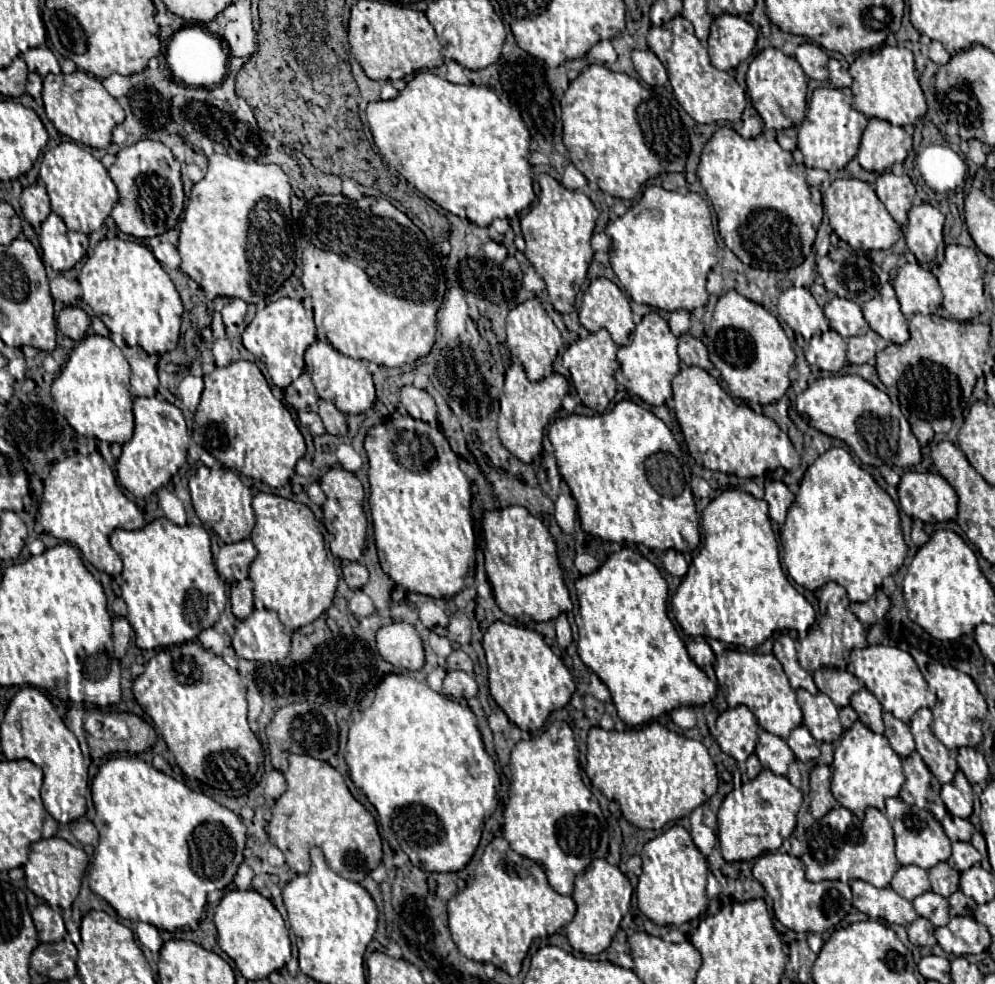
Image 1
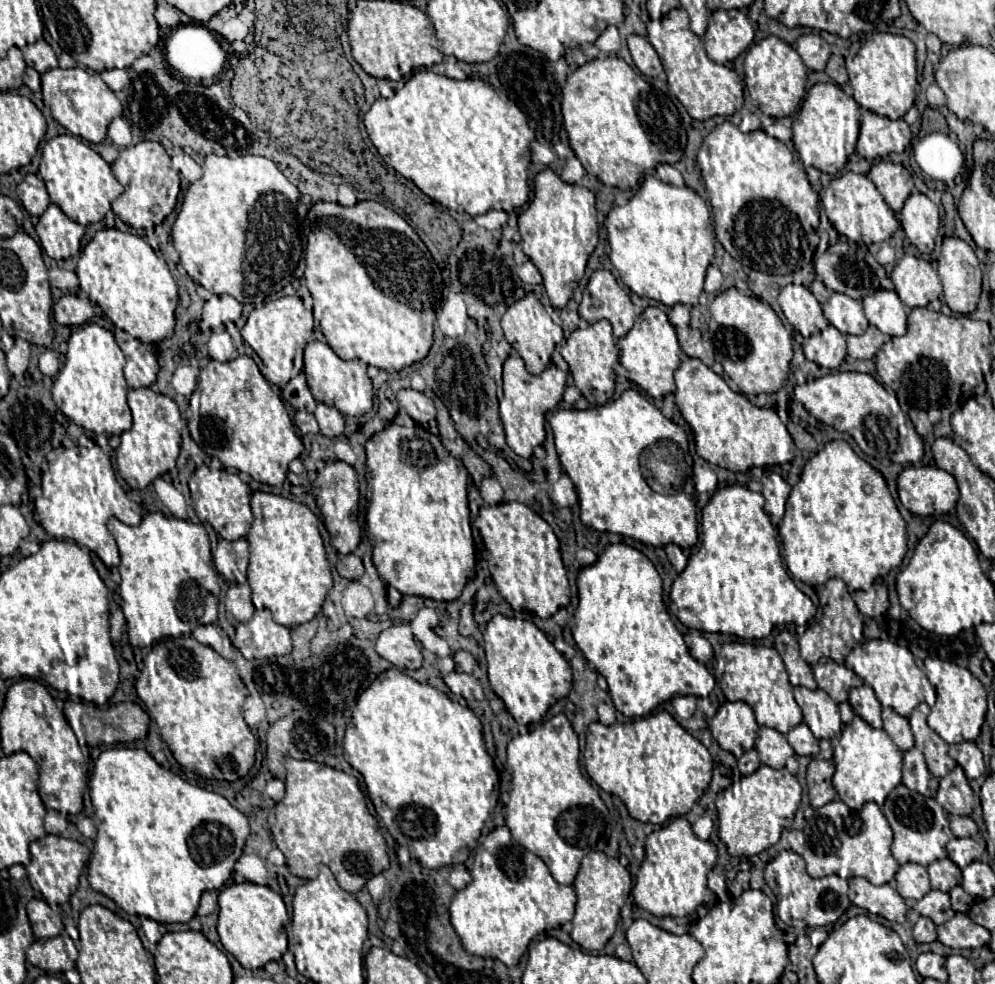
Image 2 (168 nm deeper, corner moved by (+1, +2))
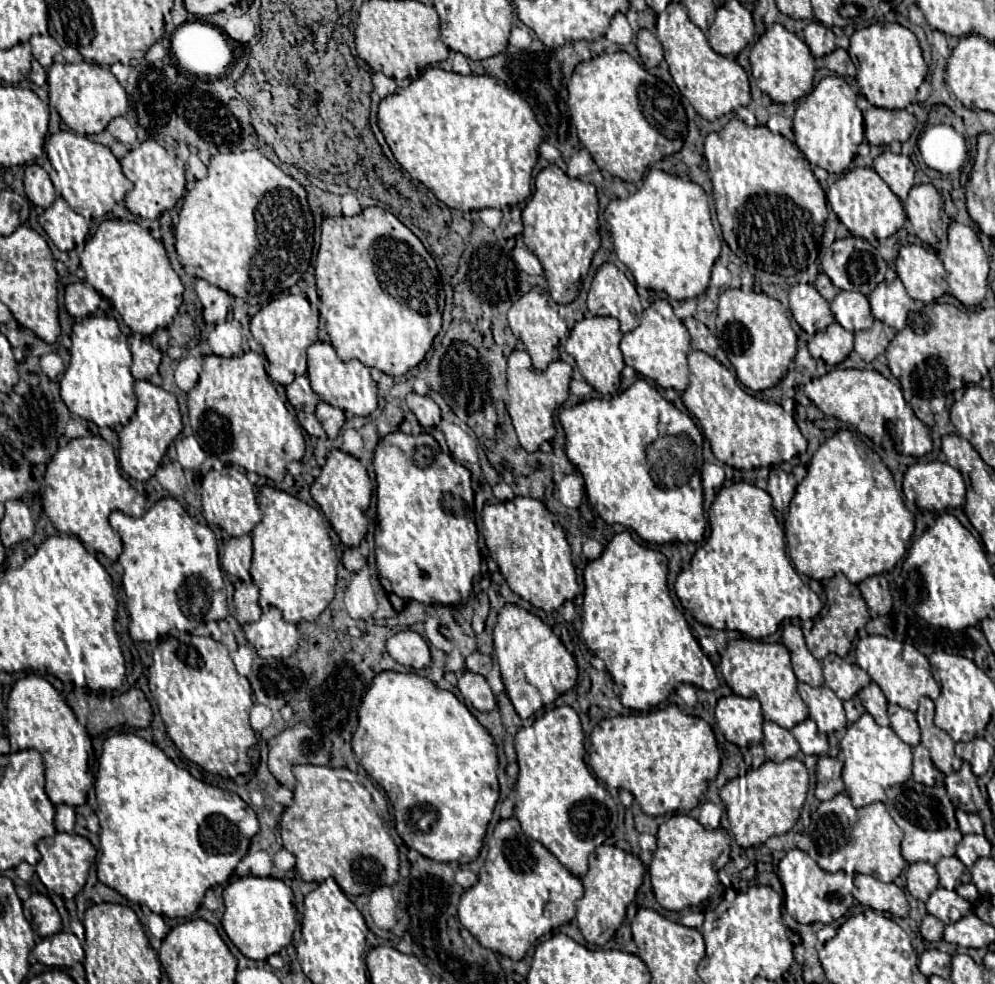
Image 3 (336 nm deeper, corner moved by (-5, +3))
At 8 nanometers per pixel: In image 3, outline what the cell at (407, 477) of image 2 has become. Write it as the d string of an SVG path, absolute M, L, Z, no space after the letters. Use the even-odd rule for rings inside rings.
M402 431L388 433L374 451L378 518L375 531L375 559L380 577L388 579L392 591L404 599L416 599L426 605L466 603L472 591L472 579L481 567L478 531L474 521L474 491L471 473L462 463L442 451L438 441L428 435L406 435Z

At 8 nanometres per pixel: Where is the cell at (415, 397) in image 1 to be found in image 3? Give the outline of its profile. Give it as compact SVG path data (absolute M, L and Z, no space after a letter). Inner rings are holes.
M408 393L406 403L420 421L422 427L436 427L440 425L440 409L438 405L428 397L428 395L418 395L418 393Z

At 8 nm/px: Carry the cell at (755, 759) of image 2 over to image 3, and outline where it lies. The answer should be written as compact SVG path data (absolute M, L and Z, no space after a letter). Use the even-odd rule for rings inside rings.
M756 745L756 747L752 747L752 749L748 749L748 751L744 754L745 764L750 767L750 769L756 769L756 767L760 767L764 761L766 761L766 755L764 755L764 749L762 749L762 745Z

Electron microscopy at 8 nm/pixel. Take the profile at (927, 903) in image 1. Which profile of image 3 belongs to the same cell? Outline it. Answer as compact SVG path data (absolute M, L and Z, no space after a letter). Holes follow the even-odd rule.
M938 887L930 899L926 901L926 909L930 915L940 919L942 923L956 923L958 919L972 913L972 905L962 899L956 891L948 891L944 887Z

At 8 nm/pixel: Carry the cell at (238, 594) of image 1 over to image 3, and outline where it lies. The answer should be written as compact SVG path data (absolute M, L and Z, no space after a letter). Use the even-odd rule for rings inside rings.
M242 581L234 591L234 609L238 613L238 623L252 623L260 619L259 589L252 581Z

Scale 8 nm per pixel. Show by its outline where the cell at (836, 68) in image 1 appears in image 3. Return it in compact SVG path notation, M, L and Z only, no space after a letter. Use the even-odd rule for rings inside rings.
M836 49L830 55L822 57L820 65L828 67L832 73L836 73L840 77L856 77L856 67L844 49Z

